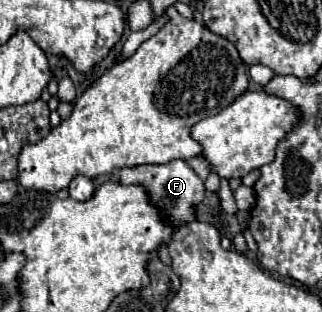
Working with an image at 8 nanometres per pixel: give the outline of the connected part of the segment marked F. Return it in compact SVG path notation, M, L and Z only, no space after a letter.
M174 159L174 161L166 163L166 165L134 165L134 167L124 167L124 169L120 169L120 181L124 185L132 185L132 183L144 185L148 189L154 205L158 209L162 209L166 213L166 217L176 227L196 219L196 207L204 199L202 191L206 191L204 189L204 181L182 159Z

